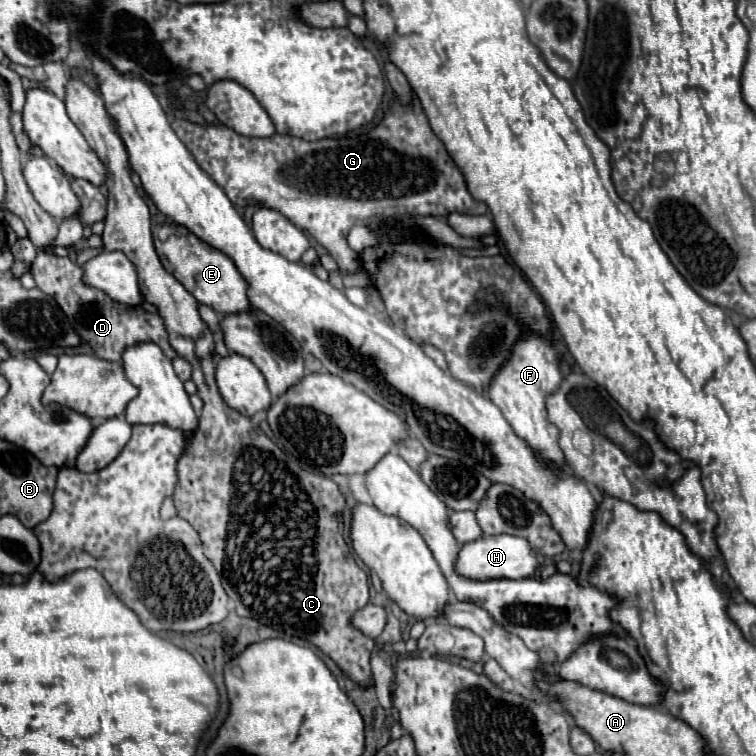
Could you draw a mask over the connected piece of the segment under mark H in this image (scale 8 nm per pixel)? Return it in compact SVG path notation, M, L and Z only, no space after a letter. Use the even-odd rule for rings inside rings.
M499 534L499 536L481 536L479 540L467 542L461 546L455 564L455 572L463 578L485 582L485 580L519 580L519 578L529 578L537 572L539 568L539 558L535 556L533 548L527 544L527 540L509 536L509 534Z

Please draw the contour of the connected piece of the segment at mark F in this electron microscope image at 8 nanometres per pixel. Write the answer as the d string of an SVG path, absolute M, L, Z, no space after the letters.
M523 334L523 338L513 348L511 360L499 370L491 388L487 390L489 400L503 412L513 432L535 452L535 458L559 470L563 470L567 462L563 450L559 448L559 428L547 418L545 400L557 392L561 380L563 376L559 372L555 348L535 334Z

